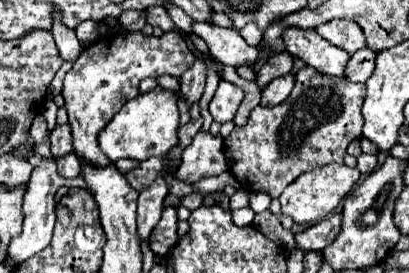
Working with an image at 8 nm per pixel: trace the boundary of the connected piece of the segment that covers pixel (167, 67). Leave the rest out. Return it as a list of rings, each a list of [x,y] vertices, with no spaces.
[[[131,32],[127,38],[111,36],[87,46],[73,68],[67,72],[61,90],[69,114],[69,124],[73,128],[73,152],[77,154],[77,158],[99,166],[111,164],[101,152],[97,136],[119,112],[119,108],[127,100],[137,96],[139,82],[143,78],[157,78],[163,74],[179,78],[193,62],[195,56],[187,48],[179,32],[165,32],[161,38],[147,38],[141,32]]]

